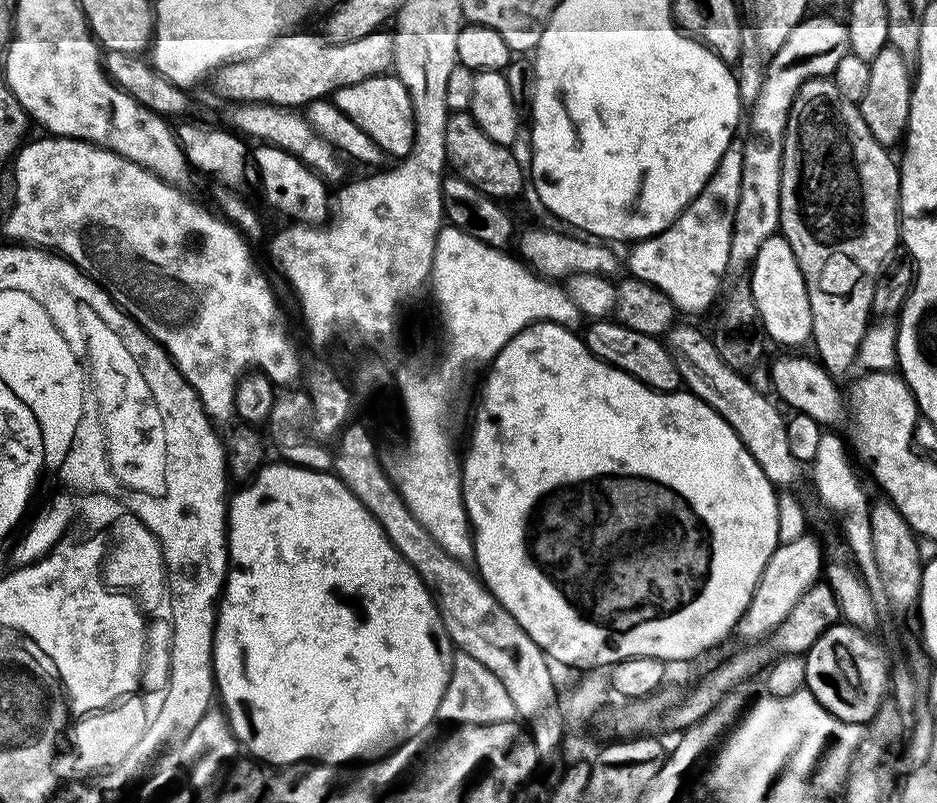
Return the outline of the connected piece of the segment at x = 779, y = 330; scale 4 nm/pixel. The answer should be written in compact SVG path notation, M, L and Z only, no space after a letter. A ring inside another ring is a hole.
M783 234L766 238L758 250L755 260L750 265L752 276L751 303L756 309L758 324L776 344L808 344L812 338L812 311L806 282L802 270L790 250Z

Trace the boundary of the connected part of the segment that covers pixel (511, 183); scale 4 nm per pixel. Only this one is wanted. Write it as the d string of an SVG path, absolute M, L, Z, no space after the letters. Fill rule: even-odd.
M453 111L448 117L445 132L445 150L451 167L459 175L479 184L486 195L501 202L509 202L526 188L526 172L520 169L520 160L511 147L494 142L476 125L471 111Z

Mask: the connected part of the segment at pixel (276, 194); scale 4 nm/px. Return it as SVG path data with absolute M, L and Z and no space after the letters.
M260 146L254 152L254 168L260 171L260 188L272 208L277 208L292 222L304 221L313 226L320 226L330 216L329 185L317 176L308 165L303 164L297 156L291 156L285 148Z

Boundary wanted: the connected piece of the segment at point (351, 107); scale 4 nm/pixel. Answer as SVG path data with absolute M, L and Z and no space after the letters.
M381 74L346 85L334 93L334 102L352 119L365 134L385 153L395 158L411 155L416 143L416 118L411 94L402 90L403 82L395 74Z

